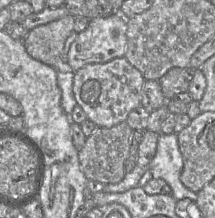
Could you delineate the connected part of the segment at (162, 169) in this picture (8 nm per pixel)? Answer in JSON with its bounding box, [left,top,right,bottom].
[148,133,197,202]

